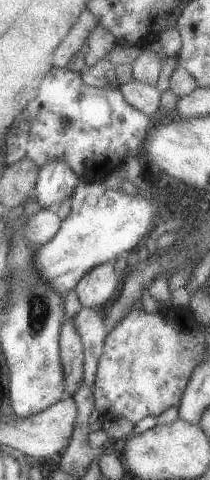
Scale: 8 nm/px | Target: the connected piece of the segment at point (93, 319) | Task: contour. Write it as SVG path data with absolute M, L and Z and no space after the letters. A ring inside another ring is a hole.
M81 307L74 315L74 328L83 345L83 380L88 388L94 383L97 361L106 337L104 314L100 308Z

